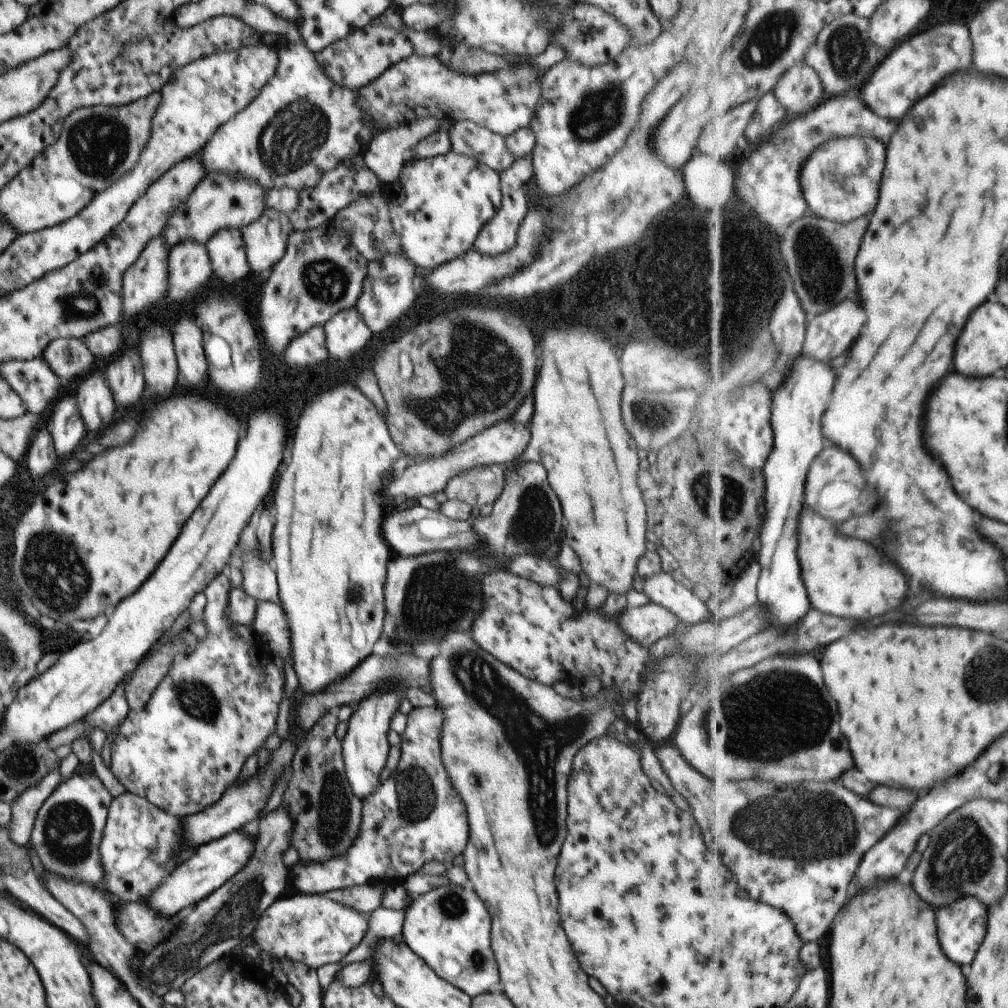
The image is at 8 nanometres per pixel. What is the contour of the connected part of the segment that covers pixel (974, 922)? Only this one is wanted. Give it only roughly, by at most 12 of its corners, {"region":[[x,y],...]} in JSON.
{"region":[[965,896],[939,910],[947,956],[971,964],[987,934],[987,906]]}

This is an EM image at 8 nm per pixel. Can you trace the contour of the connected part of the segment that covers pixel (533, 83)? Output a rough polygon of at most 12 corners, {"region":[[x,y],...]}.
{"region":[[411,54],[357,89],[373,137],[427,117],[501,136],[528,126],[540,78],[465,76]]}

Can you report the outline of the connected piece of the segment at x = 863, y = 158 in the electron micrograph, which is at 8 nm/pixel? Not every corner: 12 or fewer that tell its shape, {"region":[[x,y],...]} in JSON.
{"region":[[823,144],[802,168],[809,211],[847,224],[873,216],[887,145]]}

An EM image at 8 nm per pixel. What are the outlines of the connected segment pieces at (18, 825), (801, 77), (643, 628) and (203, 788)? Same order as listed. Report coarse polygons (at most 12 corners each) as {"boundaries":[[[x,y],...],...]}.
{"boundaries":[[[52,768],[12,800],[7,825],[27,844],[37,809],[61,781]],[[803,61],[778,80],[790,116],[815,110],[827,92]],[[648,601],[618,623],[641,647],[671,635],[680,620]],[[204,589],[207,634],[129,711],[109,770],[180,819],[275,728],[283,674]]]}

